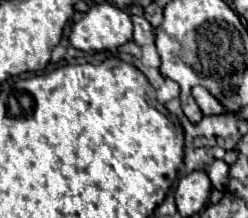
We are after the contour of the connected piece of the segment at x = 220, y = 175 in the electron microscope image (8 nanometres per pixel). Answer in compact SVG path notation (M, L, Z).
M214 159L212 167L208 171L208 177L210 177L214 189L224 191L228 187L228 163L224 159Z

